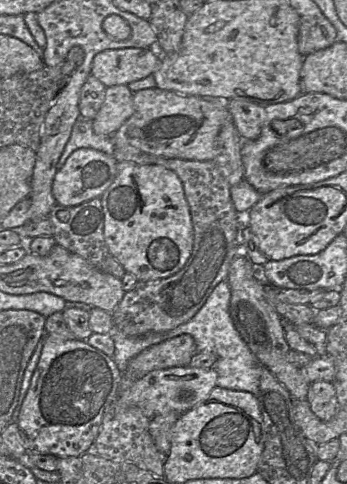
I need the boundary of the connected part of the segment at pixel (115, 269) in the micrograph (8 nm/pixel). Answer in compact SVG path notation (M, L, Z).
M100 197L93 198L77 206L57 204L48 216L54 226L53 238L56 244L81 256L98 270L122 280L126 271L110 253L104 237L104 213Z

